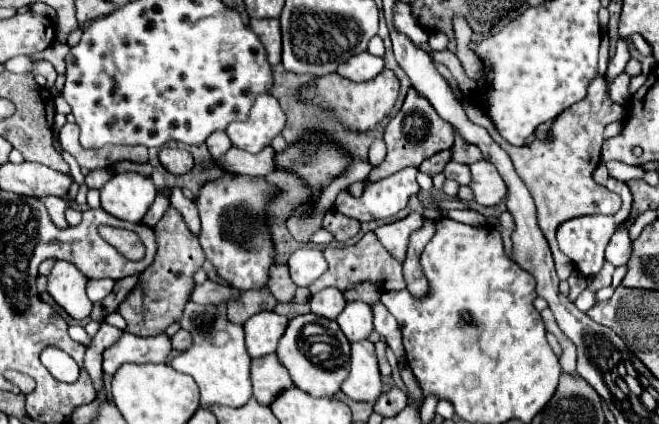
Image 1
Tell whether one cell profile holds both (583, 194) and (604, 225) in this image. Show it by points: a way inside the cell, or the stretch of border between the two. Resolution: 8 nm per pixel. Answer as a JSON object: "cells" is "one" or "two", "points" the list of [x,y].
{"cells":"two","points":[[574,268],[569,258],[559,248],[556,239],[559,226],[562,226],[563,222],[573,218],[580,218],[581,216],[613,216],[615,214]]}

